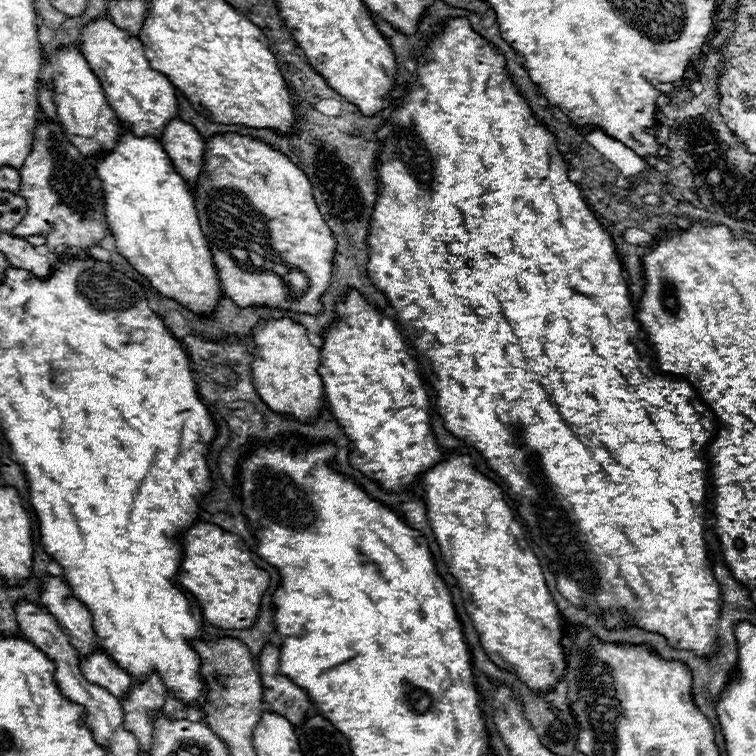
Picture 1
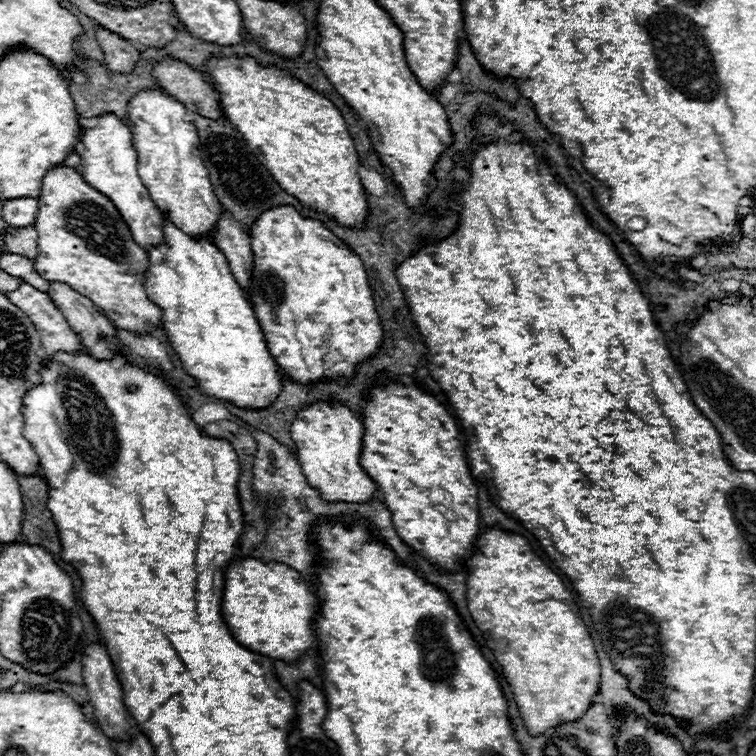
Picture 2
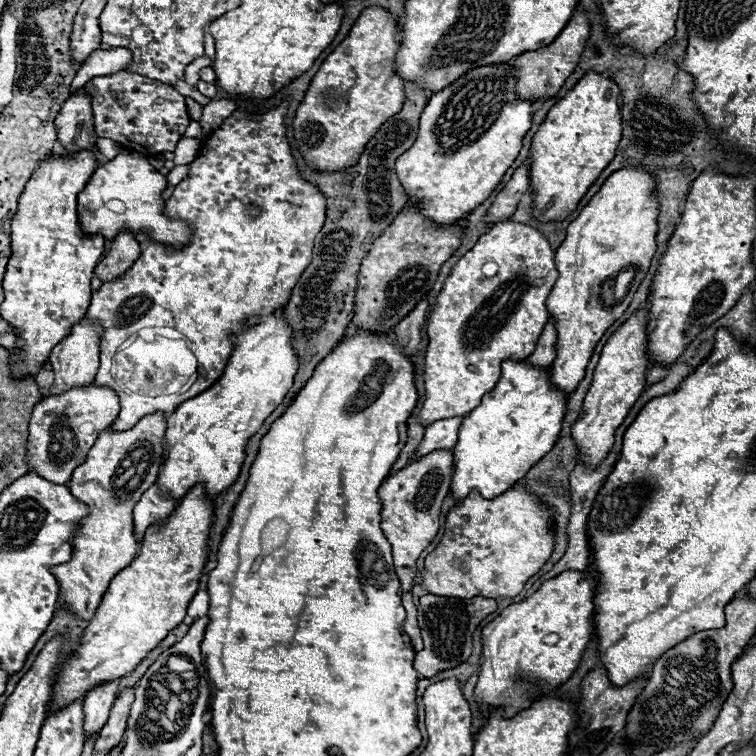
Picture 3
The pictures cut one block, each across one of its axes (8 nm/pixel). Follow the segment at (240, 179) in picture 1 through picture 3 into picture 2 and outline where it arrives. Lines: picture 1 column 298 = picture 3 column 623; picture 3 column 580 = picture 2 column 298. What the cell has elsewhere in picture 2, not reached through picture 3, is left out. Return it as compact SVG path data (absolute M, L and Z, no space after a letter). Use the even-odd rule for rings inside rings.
M276 206L264 210L248 230L250 246L254 254L254 270L250 274L248 300L262 324L266 346L274 356L276 364L294 380L316 382L320 378L336 378L346 374L354 376L354 364L372 356L382 342L382 326L374 308L372 290L362 266L362 260L346 248L346 244L334 236L320 220L302 216L294 206ZM322 336L330 336L330 346L322 346ZM332 354L340 358L328 360ZM332 362L330 366L326 366Z

